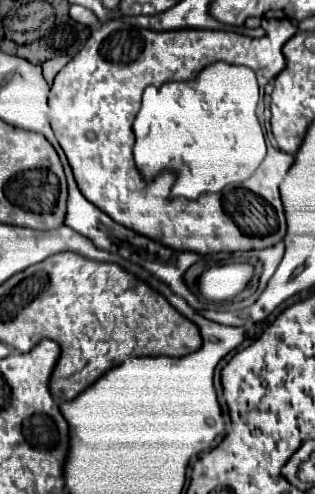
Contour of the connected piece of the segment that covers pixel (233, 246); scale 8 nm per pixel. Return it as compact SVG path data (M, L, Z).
M113 18L101 24L99 30L91 32L83 48L73 56L73 60L55 76L49 92L49 120L55 132L59 146L63 148L75 182L81 194L117 224L143 234L151 240L161 242L173 250L187 250L197 254L217 254L217 252L243 252L243 250L261 250L275 246L285 236L285 214L279 198L279 184L285 178L287 170L293 164L293 156L281 152L273 146L267 148L265 160L259 164L255 174L241 184L227 186L217 194L201 194L197 200L171 198L171 186L176 176L171 170L164 170L155 180L143 180L139 168L133 160L133 120L141 106L141 94L149 84L165 84L169 80L189 80L195 78L211 62L241 64L255 68L257 82L263 88L271 78L275 78L285 68L285 58L281 54L283 44L297 32L291 20L265 20L265 36L249 38L235 32L215 32L215 30L173 30L173 32L155 32L145 28L127 26L123 20Z

